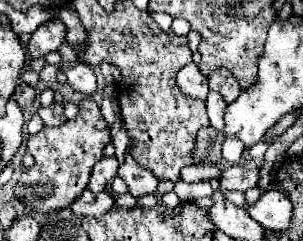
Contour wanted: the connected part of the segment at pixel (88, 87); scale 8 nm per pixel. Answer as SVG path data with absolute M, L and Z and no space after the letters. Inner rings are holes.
M62 62L60 70L66 74L70 86L76 92L82 92L86 96L92 96L96 92L96 76L88 64L84 64L84 62L76 62L76 64Z

